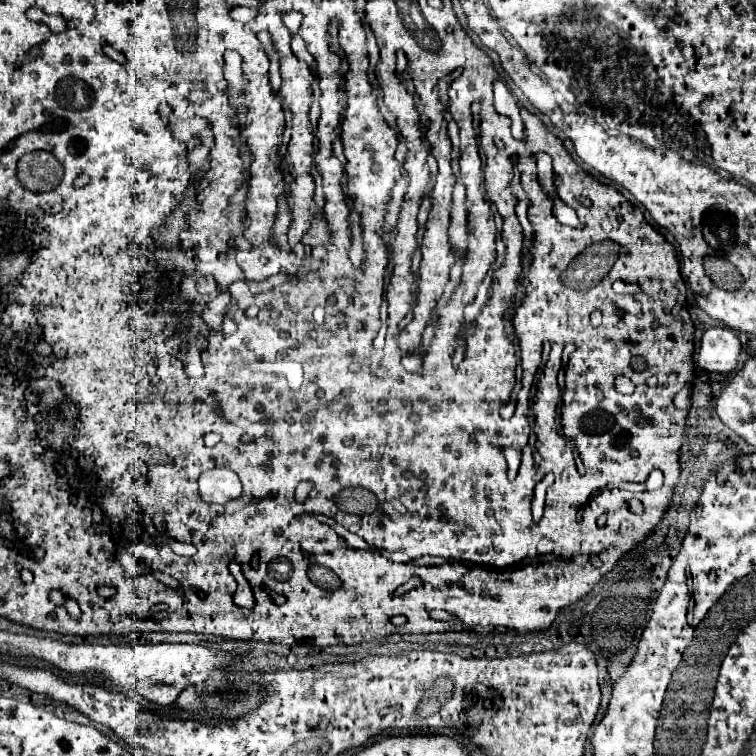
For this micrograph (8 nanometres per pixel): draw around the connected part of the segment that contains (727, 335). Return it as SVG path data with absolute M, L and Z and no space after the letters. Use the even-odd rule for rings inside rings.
M708 328L700 338L696 364L706 372L726 374L738 364L742 344L730 328Z

